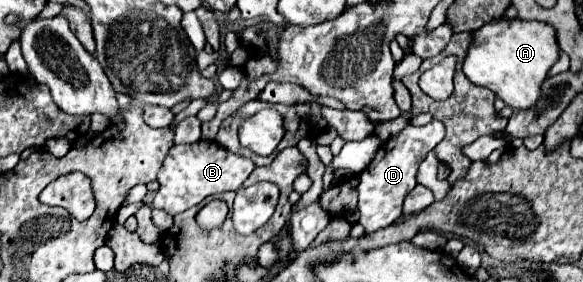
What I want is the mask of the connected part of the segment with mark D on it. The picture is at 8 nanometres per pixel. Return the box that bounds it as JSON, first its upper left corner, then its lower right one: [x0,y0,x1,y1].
[358,121,444,233]

